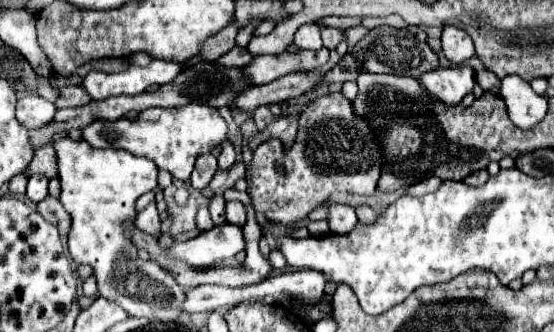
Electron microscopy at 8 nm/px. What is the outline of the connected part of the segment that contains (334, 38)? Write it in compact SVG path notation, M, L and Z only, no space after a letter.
M316 21L316 25L320 25L320 31L322 31L322 41L324 41L324 47L334 51L336 45L344 39L344 31L340 29L332 29L332 27L324 27L320 21Z

